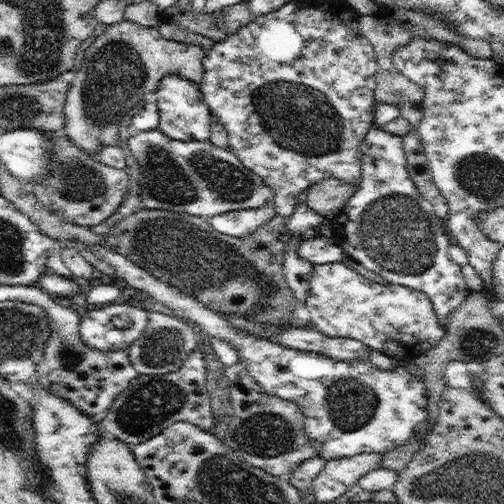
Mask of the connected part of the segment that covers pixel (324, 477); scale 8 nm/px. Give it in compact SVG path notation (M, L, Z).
M365 452L351 457L326 461L325 469L314 479L312 490L318 502L336 501L352 486L375 468L382 467L383 456L377 452Z

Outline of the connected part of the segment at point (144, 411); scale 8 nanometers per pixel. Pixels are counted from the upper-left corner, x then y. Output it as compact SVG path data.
M190 353L179 371L166 375L139 374L123 388L113 400L108 412L100 416L106 435L115 437L132 449L137 444L160 434L175 422L189 422L209 431L214 426L212 404L204 385L205 374L201 357Z

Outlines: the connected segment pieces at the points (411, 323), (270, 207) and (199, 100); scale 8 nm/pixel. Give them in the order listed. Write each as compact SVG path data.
M340 262L313 266L310 292L304 306L309 310L313 328L326 336L353 338L367 344L371 349L384 352L391 358L412 362L417 356L434 348L446 334L441 320L436 316L430 298L424 292L404 285L384 285L360 276L352 268Z
M268 201L260 208L229 210L207 219L217 232L242 238L257 232L276 213L273 201Z
M168 75L162 78L155 92L159 108L158 129L176 140L203 141L208 139L213 114L203 99L198 83L180 75Z

